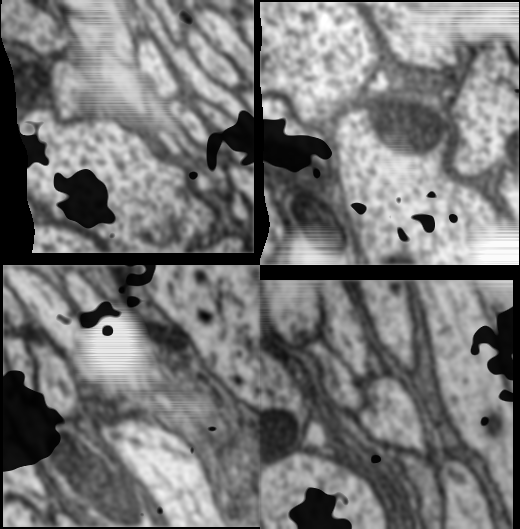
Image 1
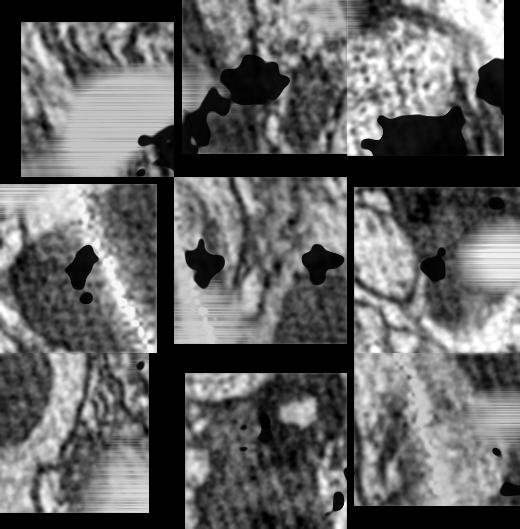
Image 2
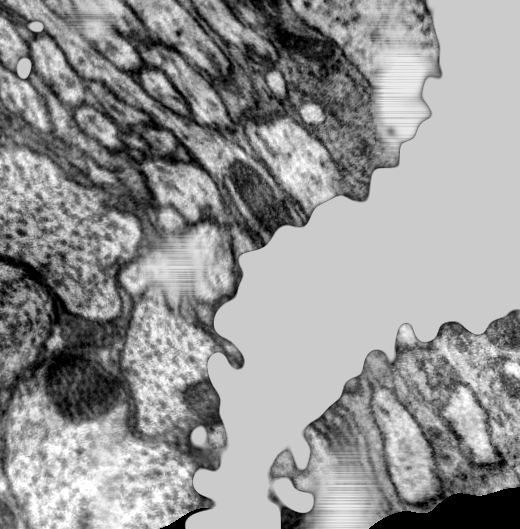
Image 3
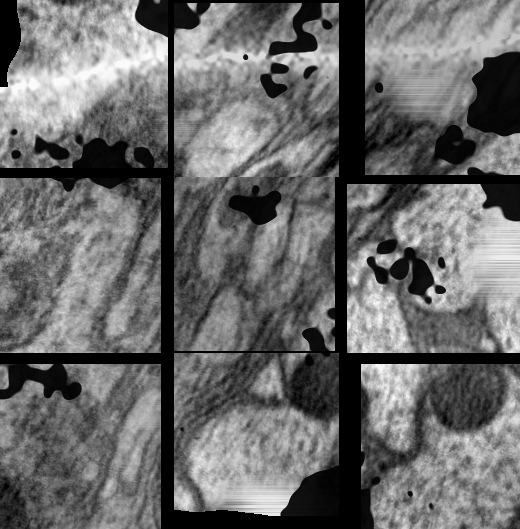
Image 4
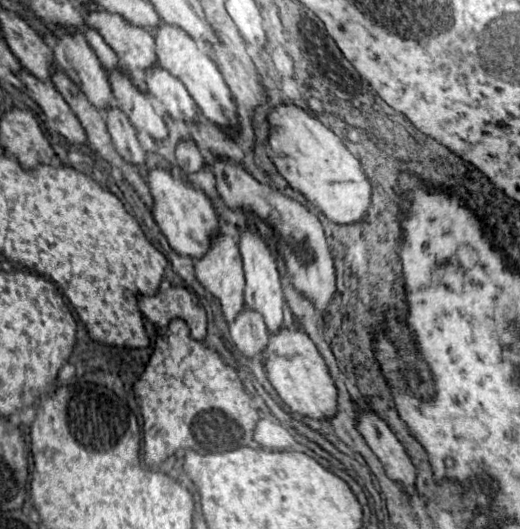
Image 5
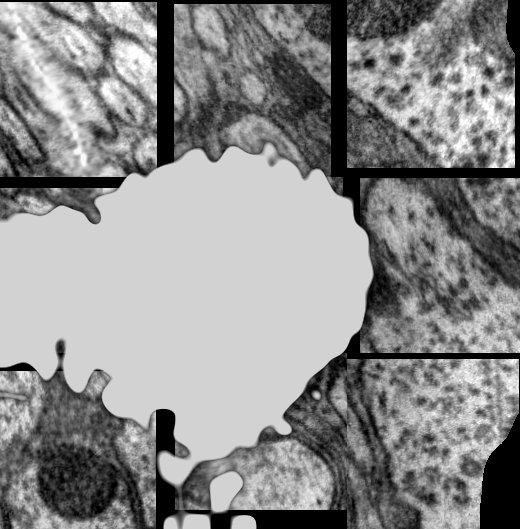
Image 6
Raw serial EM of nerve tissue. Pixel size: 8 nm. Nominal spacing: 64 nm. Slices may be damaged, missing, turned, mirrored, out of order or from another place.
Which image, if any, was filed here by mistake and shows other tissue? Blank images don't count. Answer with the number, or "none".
2

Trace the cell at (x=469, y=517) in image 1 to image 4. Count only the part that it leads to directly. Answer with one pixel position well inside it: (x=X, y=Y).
(x=141, y=421)

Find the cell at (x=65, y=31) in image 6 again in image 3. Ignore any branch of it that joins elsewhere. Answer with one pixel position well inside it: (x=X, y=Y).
(x=117, y=50)

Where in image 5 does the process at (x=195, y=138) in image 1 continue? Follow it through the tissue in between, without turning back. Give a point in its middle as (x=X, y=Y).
(x=124, y=139)

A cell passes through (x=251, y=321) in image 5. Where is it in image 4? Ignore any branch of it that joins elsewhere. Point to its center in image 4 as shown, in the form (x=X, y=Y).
(x=281, y=284)

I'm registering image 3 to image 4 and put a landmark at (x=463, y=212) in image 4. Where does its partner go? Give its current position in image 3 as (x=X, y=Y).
(x=67, y=224)

